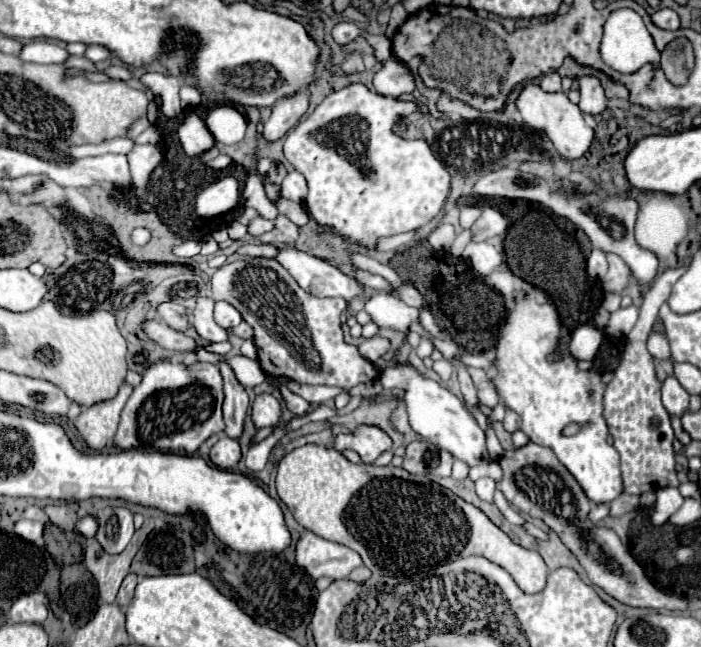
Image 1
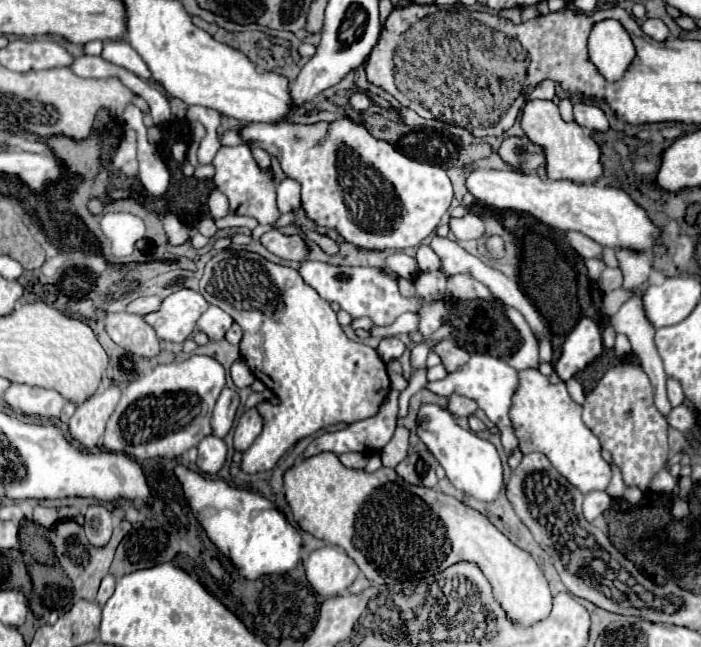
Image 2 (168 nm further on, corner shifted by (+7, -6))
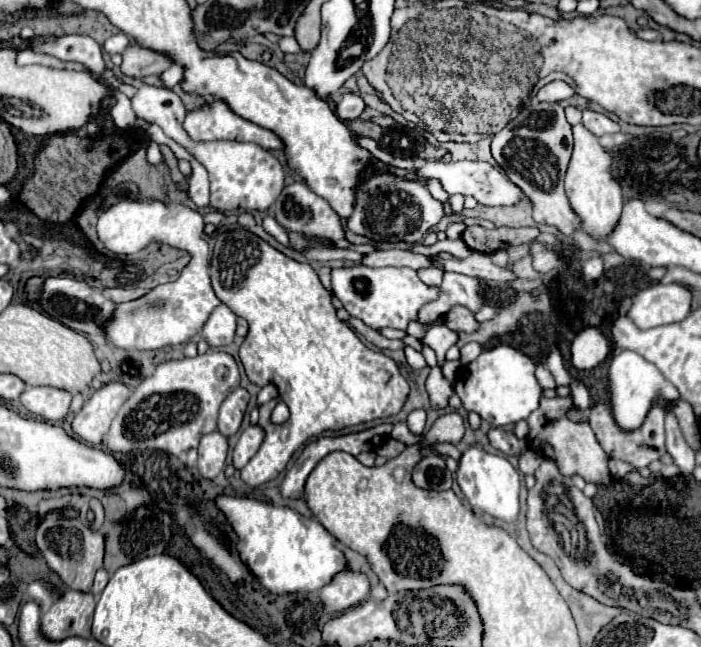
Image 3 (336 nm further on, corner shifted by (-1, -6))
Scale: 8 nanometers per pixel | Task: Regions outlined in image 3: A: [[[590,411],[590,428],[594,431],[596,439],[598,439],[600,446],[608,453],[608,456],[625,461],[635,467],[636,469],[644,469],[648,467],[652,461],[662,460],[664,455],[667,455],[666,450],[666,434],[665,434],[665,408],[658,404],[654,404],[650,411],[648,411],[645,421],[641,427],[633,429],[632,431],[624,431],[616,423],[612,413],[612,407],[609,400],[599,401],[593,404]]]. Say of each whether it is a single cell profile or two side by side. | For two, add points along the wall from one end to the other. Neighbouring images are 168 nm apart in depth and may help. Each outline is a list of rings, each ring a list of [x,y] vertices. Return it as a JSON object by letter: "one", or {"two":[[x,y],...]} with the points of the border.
{"A":"one"}

